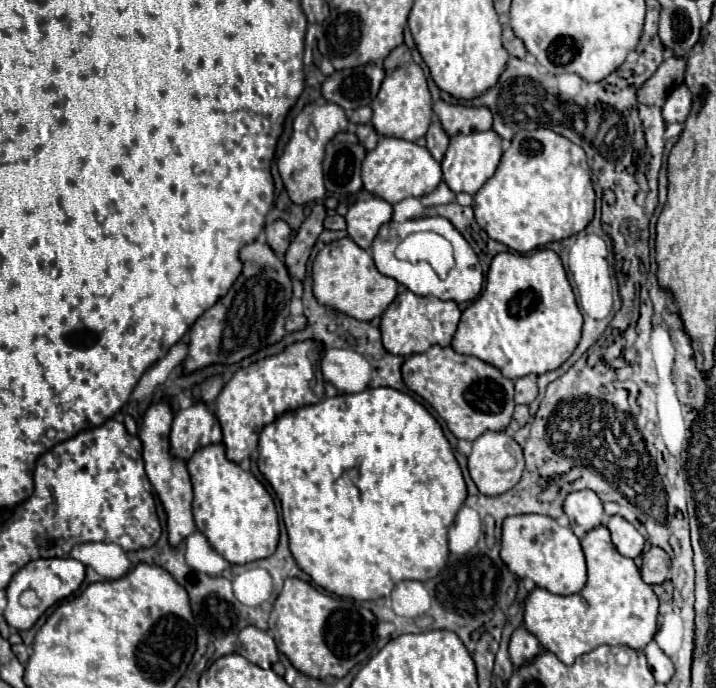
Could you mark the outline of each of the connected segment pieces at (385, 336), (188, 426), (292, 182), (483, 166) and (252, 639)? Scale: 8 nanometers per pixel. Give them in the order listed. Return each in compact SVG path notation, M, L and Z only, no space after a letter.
M402 290L392 306L382 314L382 342L384 348L398 356L410 356L426 352L430 346L450 346L452 336L460 322L460 308L452 300L438 300L436 296L416 296L410 290Z
M196 402L186 410L178 410L170 432L174 456L188 460L198 448L222 442L220 424L210 410L206 402Z
M310 102L302 108L302 112L294 118L294 130L292 138L288 140L282 156L278 158L278 170L284 180L284 186L288 190L288 196L296 204L310 204L316 200L322 200L326 196L324 188L324 172L322 172L322 160L326 144L338 134L350 128L350 122L346 118L346 112L340 110L340 106L332 102Z
M494 130L472 132L472 134L456 134L450 138L450 146L442 160L444 182L454 192L476 194L482 184L496 172L496 166L502 158L502 138Z
M246 626L240 632L238 642L240 642L240 648L242 648L244 656L252 664L256 664L260 668L270 668L274 662L278 662L276 642L268 632L264 632L256 626Z

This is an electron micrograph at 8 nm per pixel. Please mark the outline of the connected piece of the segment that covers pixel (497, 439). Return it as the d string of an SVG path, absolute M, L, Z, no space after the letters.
M484 432L472 442L472 454L468 456L468 470L478 490L486 496L504 494L518 484L524 470L524 456L520 444L506 432Z

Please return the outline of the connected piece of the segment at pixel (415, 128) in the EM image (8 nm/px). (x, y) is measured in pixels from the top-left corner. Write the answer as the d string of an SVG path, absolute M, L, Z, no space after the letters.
M408 62L396 70L392 70L382 86L376 102L372 102L372 124L380 136L396 136L404 140L418 140L426 134L432 120L432 98L428 92L426 76L422 68L414 62Z

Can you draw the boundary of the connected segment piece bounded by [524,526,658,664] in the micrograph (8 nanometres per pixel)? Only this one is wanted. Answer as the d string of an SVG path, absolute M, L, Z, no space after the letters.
M606 526L588 532L582 538L582 550L588 564L586 586L572 596L542 594L540 588L534 588L526 600L526 628L538 638L544 650L556 654L564 664L572 664L578 656L602 644L642 650L658 628L658 598L652 586L642 580L634 560L614 548Z

